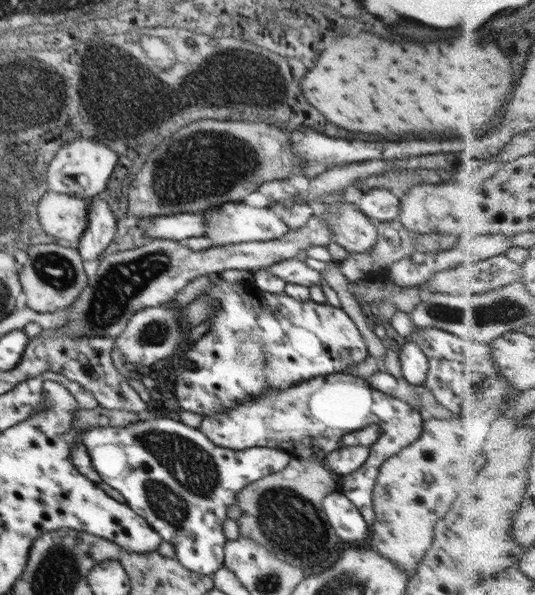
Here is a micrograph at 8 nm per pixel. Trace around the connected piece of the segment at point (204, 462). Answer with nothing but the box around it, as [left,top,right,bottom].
[81,414,292,578]

